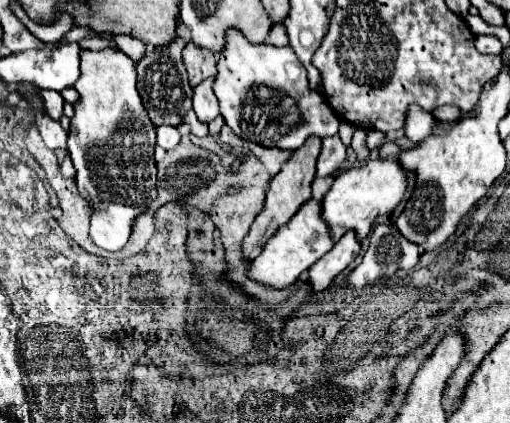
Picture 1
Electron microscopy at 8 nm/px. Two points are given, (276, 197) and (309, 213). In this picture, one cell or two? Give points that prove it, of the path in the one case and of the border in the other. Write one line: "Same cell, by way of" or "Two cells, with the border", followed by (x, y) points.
Two cells, with the border (252, 262), (261, 254), (267, 241), (281, 228), (281, 225), (288, 224), (289, 219), (297, 213), (301, 205), (312, 199)

